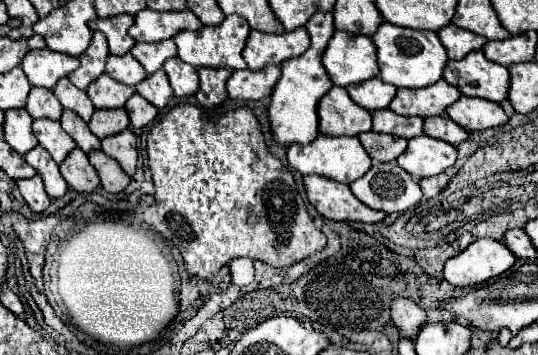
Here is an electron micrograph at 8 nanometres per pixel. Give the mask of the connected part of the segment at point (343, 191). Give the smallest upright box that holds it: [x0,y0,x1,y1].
[304,174,386,224]

